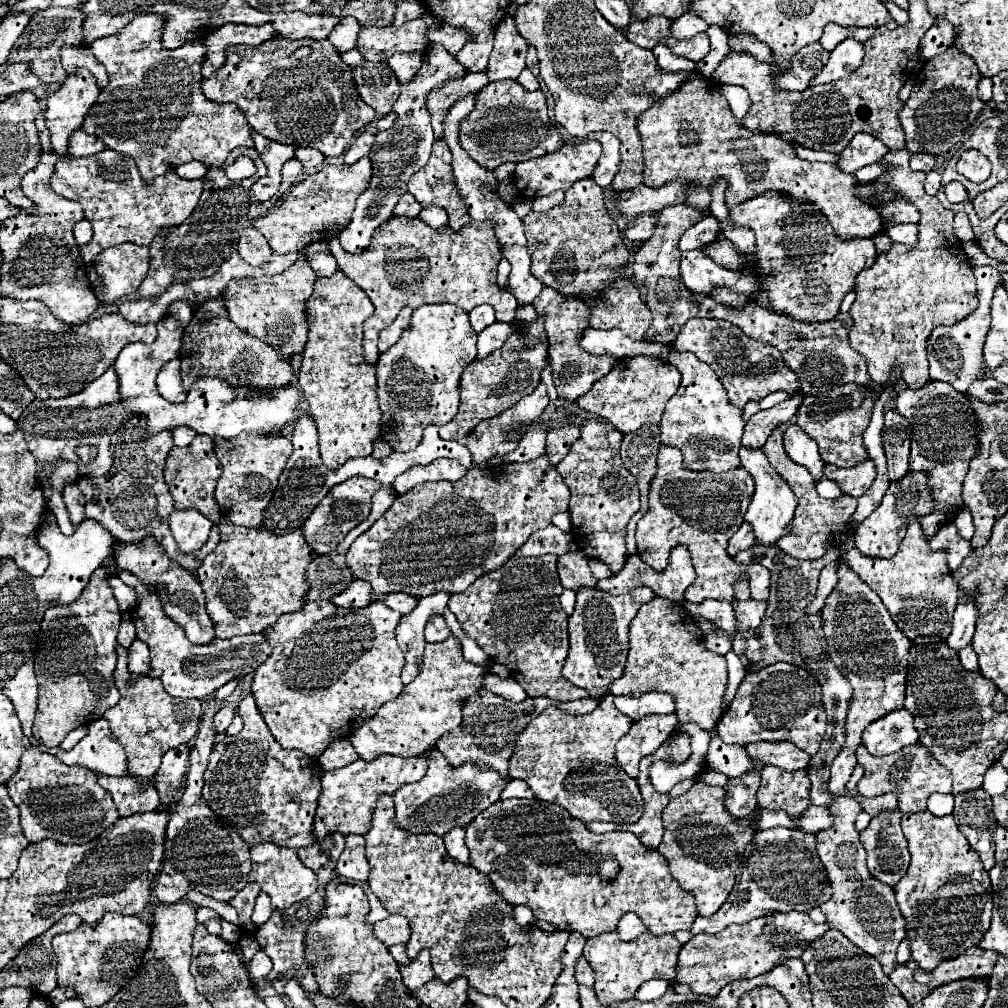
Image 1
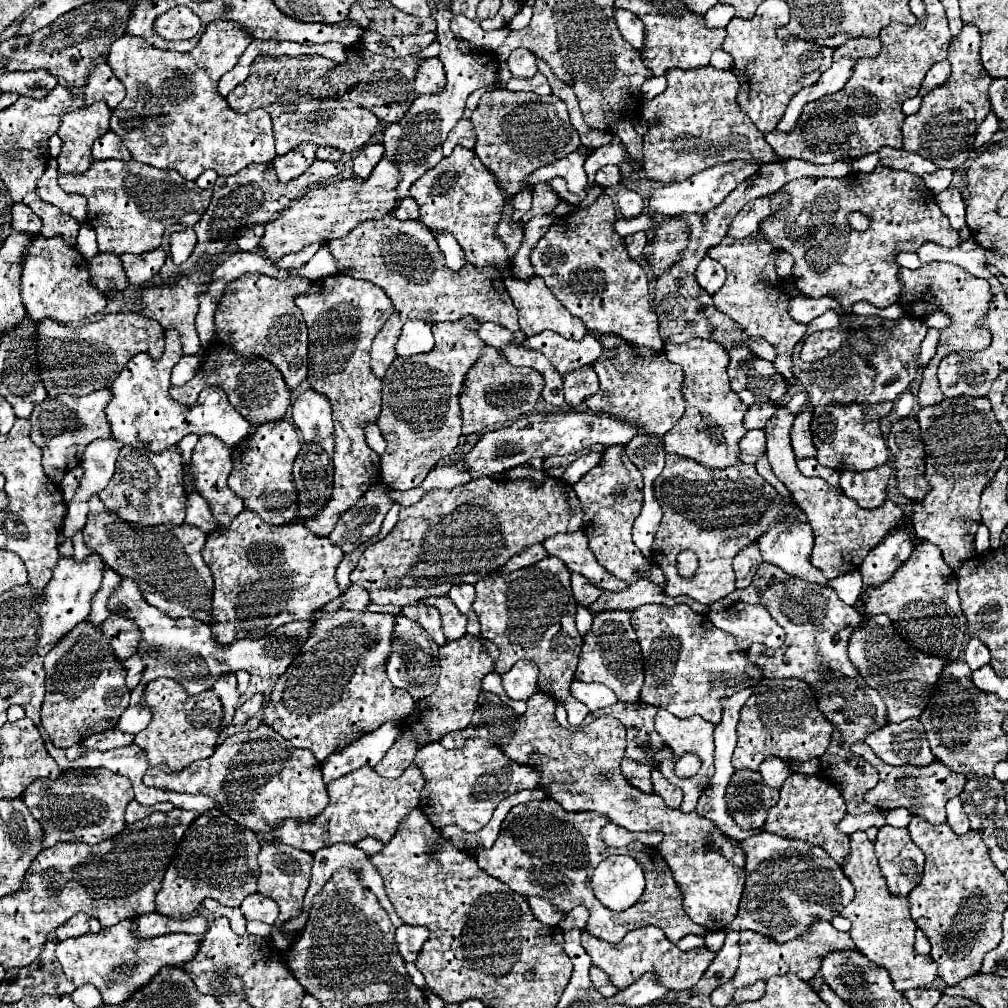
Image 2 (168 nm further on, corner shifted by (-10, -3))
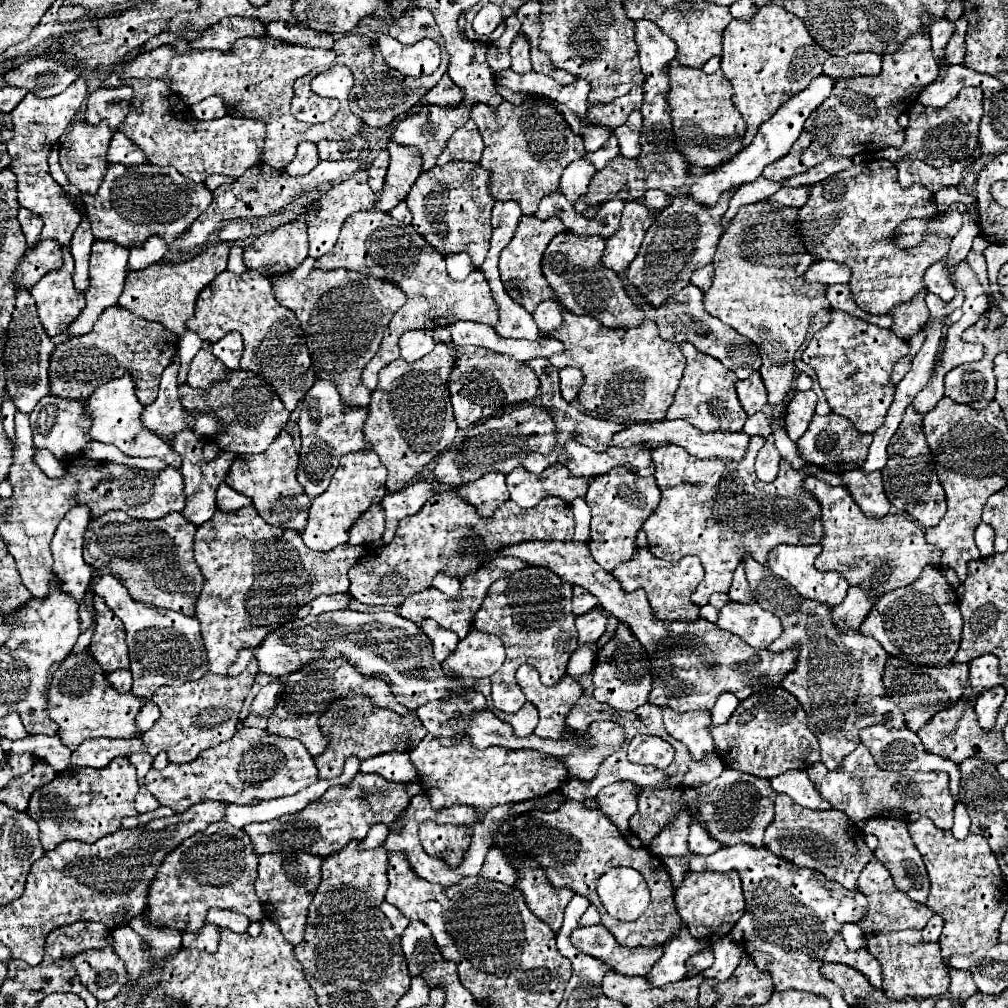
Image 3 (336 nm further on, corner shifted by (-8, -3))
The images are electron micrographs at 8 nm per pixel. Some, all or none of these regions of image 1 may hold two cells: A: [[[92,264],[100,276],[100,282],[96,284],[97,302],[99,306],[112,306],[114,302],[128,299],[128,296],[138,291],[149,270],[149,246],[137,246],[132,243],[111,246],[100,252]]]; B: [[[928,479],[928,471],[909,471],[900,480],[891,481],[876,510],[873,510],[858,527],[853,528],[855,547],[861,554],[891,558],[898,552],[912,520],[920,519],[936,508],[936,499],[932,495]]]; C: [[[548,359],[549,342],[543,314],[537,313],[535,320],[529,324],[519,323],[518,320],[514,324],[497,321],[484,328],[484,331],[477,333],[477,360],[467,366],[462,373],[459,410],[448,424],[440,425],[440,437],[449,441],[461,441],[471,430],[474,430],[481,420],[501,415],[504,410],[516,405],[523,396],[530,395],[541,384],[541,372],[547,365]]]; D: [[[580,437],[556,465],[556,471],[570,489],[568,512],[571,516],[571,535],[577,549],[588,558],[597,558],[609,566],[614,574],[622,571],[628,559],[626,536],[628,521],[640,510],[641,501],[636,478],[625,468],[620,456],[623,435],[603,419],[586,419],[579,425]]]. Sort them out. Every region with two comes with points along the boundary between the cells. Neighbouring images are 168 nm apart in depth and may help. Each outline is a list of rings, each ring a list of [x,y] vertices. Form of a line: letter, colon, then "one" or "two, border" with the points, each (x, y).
A: one
B: one
C: two, border (514, 324), (514, 330), (498, 349), (481, 359), (477, 359)
D: one

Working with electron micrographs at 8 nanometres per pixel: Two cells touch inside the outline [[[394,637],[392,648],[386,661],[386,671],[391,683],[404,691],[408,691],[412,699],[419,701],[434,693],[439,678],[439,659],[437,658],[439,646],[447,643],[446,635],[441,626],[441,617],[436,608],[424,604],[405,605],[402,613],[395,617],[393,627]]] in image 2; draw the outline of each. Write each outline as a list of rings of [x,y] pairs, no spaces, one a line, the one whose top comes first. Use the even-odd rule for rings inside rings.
[[[424,604],[405,605],[401,614],[418,623],[437,645],[443,646],[447,643],[441,626],[441,617],[436,608]]]
[[[403,614],[395,617],[393,634],[392,648],[386,661],[388,679],[396,687],[408,691],[414,702],[432,695],[439,678],[439,645],[418,623]]]

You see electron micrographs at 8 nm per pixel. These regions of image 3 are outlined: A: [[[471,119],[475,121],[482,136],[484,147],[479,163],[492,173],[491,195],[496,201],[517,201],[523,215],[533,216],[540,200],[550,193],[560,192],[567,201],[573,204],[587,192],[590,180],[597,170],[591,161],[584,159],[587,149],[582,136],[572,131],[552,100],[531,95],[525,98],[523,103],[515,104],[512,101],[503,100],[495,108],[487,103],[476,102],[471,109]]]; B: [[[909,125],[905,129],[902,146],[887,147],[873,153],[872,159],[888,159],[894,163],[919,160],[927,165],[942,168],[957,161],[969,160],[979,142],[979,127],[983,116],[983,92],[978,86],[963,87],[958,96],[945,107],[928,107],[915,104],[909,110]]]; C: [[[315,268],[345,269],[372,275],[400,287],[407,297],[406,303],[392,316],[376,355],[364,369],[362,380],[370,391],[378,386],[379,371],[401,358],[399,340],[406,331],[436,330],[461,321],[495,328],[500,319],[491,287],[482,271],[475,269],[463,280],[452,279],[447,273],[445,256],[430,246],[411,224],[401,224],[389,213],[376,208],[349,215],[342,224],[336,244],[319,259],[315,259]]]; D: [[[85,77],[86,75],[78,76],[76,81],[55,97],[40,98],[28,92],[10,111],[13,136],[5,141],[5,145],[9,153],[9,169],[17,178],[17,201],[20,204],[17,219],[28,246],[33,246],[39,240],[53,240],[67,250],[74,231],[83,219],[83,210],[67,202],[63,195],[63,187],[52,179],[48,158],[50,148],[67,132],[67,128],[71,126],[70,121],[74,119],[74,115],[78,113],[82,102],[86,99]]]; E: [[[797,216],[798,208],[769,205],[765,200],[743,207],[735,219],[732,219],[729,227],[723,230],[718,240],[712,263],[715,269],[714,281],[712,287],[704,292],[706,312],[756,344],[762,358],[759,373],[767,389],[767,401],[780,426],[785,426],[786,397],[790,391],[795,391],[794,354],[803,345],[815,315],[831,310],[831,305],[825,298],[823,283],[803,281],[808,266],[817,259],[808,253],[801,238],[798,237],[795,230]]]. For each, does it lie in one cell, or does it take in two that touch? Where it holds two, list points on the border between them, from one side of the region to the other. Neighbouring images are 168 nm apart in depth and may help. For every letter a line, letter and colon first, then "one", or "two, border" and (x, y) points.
A: two, border (583, 158), (573, 160), (563, 169), (558, 181), (559, 191)
B: one
C: one
D: two, border (20, 207), (23, 206), (31, 210), (40, 219), (42, 227), (38, 235), (39, 239)
E: one

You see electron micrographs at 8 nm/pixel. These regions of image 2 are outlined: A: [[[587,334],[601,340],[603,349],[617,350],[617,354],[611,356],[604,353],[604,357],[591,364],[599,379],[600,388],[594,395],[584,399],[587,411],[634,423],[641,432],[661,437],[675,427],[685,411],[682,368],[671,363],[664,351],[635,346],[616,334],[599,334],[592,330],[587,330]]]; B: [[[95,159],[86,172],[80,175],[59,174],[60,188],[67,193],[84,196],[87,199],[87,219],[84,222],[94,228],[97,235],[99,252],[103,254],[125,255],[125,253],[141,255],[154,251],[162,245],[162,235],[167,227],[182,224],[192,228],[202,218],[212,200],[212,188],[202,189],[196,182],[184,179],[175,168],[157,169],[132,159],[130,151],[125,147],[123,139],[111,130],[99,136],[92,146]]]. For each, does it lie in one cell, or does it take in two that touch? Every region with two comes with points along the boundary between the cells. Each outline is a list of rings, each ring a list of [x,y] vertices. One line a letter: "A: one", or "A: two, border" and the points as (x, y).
A: one
B: two, border (131, 159), (105, 158), (95, 160)

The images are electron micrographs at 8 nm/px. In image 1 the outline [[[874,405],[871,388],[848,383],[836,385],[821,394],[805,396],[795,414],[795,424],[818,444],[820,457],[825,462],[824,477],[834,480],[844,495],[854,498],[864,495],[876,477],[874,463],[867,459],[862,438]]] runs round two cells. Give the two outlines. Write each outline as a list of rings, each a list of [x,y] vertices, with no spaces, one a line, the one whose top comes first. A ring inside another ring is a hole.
[[[855,383],[836,385],[821,394],[805,396],[804,402],[799,404],[794,422],[818,444],[820,457],[825,464],[850,468],[867,459],[862,436],[872,417],[874,405],[871,388]]]
[[[866,459],[850,468],[825,464],[823,474],[824,477],[838,483],[844,495],[858,498],[864,495],[874,482],[876,470],[874,463]]]

